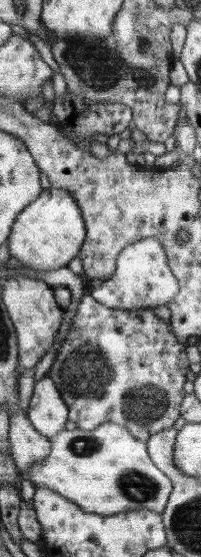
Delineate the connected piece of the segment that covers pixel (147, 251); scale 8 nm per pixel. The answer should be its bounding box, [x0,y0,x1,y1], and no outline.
[94,237,180,310]

